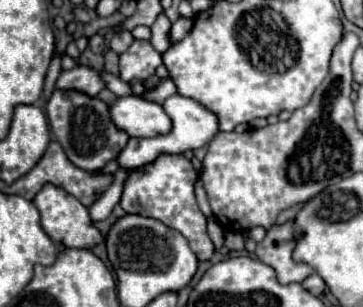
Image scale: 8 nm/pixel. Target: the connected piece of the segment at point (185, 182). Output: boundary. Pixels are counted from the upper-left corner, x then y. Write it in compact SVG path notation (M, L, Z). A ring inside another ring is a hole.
M158 155L154 163L148 163L146 167L138 167L138 171L132 171L128 175L120 197L120 207L130 215L152 217L168 225L170 229L180 231L192 245L192 251L196 253L196 257L200 261L208 261L214 253L214 245L212 241L208 243L206 217L198 209L198 203L194 197L196 177L198 177L196 169L186 155Z

